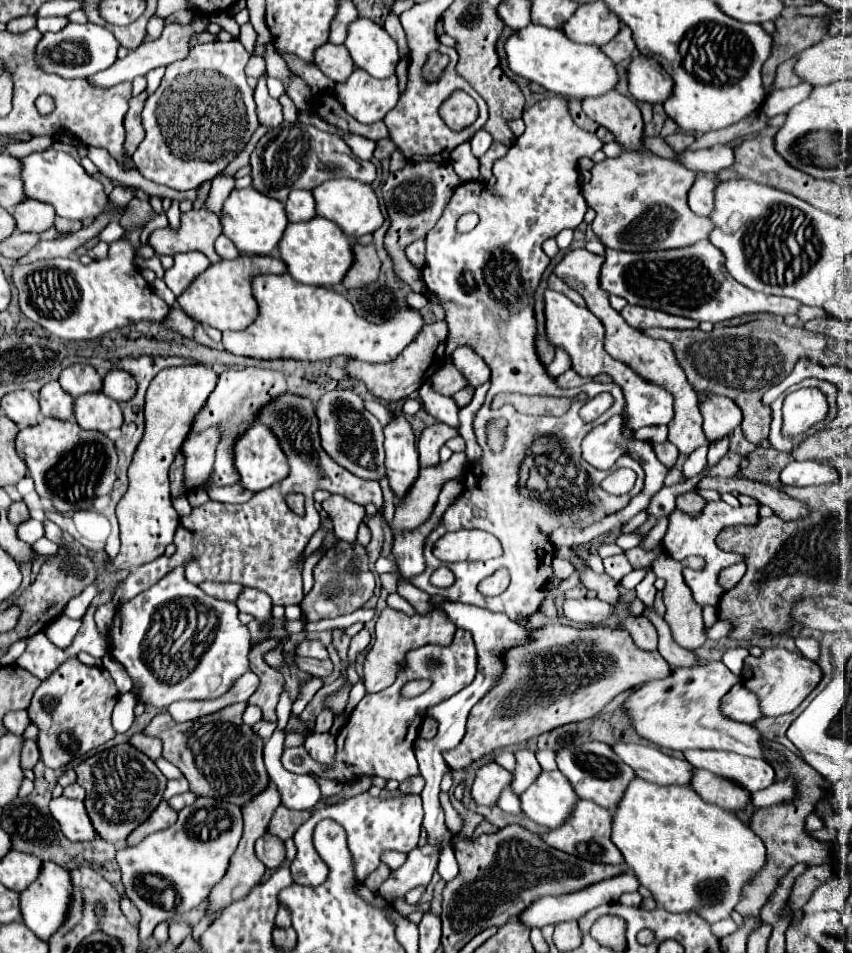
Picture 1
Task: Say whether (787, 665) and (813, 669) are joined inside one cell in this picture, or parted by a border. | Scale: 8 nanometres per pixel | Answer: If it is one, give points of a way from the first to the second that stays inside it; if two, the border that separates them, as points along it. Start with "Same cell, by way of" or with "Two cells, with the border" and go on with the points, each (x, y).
Same cell, by way of (803, 674)

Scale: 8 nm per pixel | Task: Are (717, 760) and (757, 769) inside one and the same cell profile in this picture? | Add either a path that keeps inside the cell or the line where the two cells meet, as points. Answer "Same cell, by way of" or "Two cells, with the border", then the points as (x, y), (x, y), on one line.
Same cell, by way of (737, 768)

